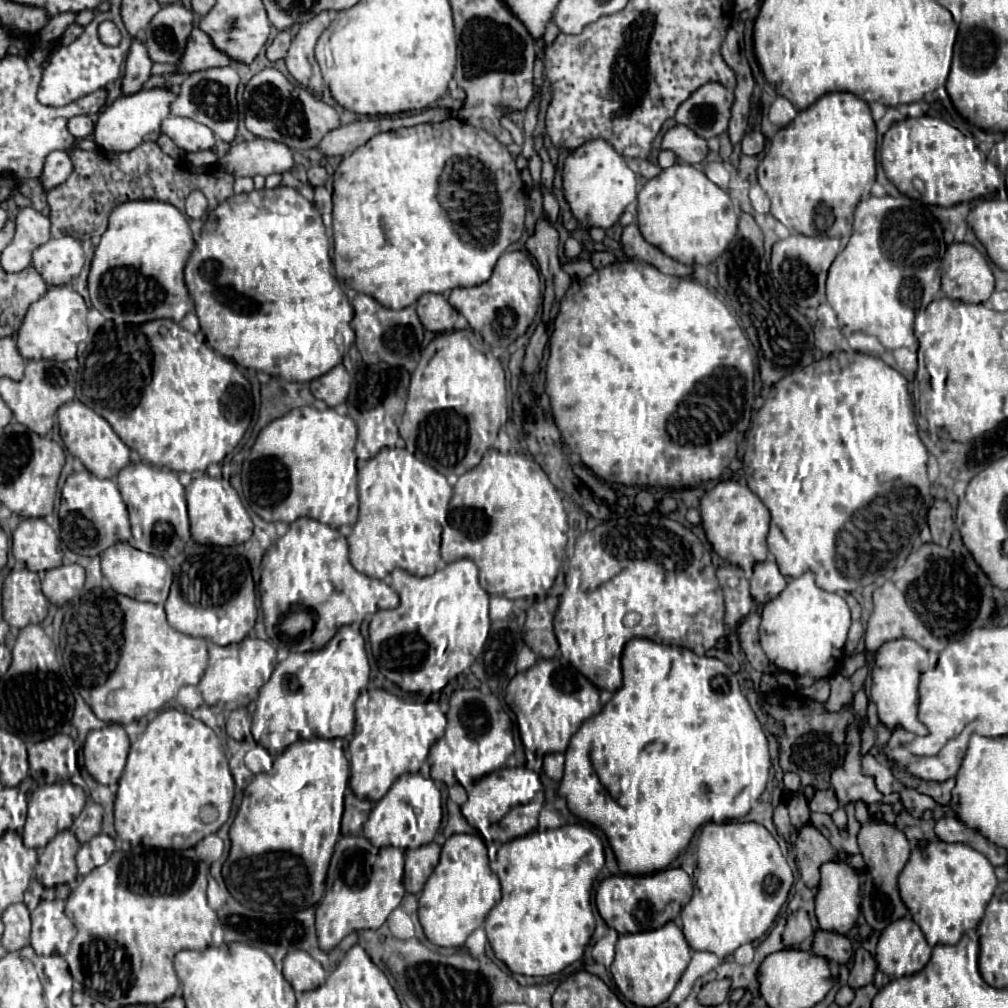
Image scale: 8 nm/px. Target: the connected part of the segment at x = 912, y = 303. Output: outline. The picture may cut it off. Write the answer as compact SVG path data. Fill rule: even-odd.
M870 196L868 200L860 200L854 212L854 234L850 236L846 248L832 262L826 282L828 304L834 308L838 316L838 326L844 334L864 332L876 336L886 350L896 350L902 346L910 350L918 348L918 340L912 332L914 316L916 316L914 312L918 308L926 308L939 292L940 260L942 260L942 252L946 250L942 238L942 226L938 224L936 228L936 218L930 214L932 212L926 212L920 202L908 196L898 196L898 198Z

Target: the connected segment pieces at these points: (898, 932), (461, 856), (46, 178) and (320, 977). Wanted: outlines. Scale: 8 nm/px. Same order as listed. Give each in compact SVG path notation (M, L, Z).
M902 918L882 932L876 946L876 962L884 974L900 978L920 972L931 953L918 924L912 918Z
M478 834L450 836L440 854L440 862L430 874L418 900L418 918L426 938L436 946L456 948L484 924L488 912L500 900L498 876L488 866L484 840Z
M50 152L44 160L44 172L42 172L42 186L44 190L52 190L58 184L62 184L72 172L72 162L68 158L68 152Z
M292 950L284 958L284 976L296 992L314 990L326 980L326 972L320 962L316 962L304 950Z

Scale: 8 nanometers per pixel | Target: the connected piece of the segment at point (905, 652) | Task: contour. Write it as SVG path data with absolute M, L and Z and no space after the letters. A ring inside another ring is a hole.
M898 638L882 644L878 648L874 666L872 666L872 688L870 688L870 700L878 706L880 720L892 730L896 724L902 724L906 730L914 734L928 734L926 726L918 722L916 710L918 710L918 678L920 678L920 646L914 640Z

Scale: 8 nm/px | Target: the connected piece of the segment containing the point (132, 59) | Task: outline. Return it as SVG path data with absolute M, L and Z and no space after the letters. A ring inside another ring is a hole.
M138 36L132 38L128 60L126 60L126 72L124 72L124 80L122 80L124 94L138 92L142 88L142 84L148 80L150 68L152 68L152 60L148 56L148 48L146 48L144 40L140 40Z

